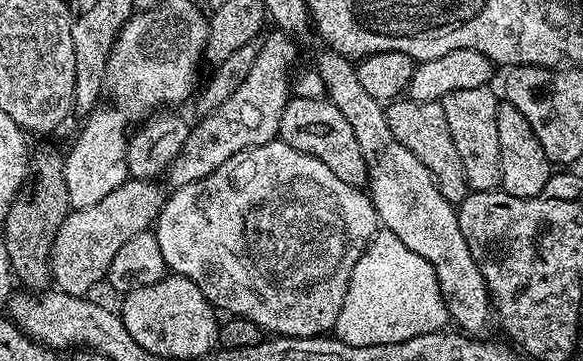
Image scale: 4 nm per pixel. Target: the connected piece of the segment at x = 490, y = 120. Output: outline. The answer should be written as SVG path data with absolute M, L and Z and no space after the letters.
M482 85L466 91L453 91L442 99L445 120L449 123L449 135L453 135L453 143L457 147L457 155L461 155L461 167L465 167L465 179L468 190L480 193L486 189L498 190L501 185L501 146L497 144L497 107L500 98L495 97L494 88Z

